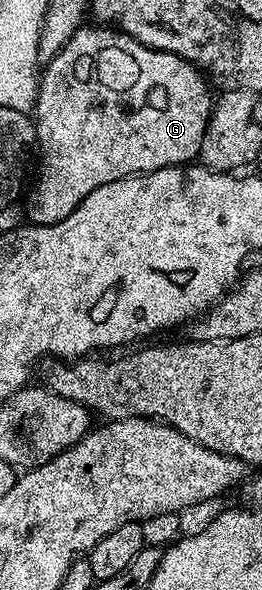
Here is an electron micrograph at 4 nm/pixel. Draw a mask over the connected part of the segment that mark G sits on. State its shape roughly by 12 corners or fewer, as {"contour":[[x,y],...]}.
{"contour":[[111,26],[46,61],[32,224],[199,156],[195,65]]}

